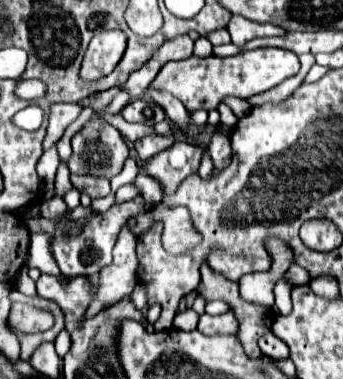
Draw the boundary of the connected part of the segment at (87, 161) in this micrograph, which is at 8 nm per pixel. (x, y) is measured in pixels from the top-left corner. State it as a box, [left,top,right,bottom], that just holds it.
[69,120,127,176]

